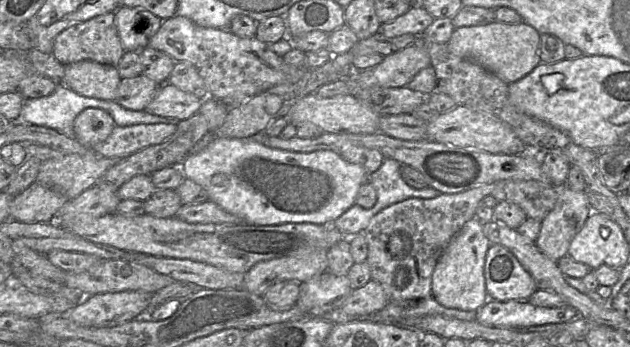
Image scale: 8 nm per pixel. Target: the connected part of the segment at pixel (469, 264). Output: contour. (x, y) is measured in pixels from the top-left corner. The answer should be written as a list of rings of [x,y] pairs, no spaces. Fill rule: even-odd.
[[[474,217],[451,239],[440,256],[432,275],[432,297],[447,308],[478,311],[488,301],[484,265],[491,243],[483,232],[483,223]]]

